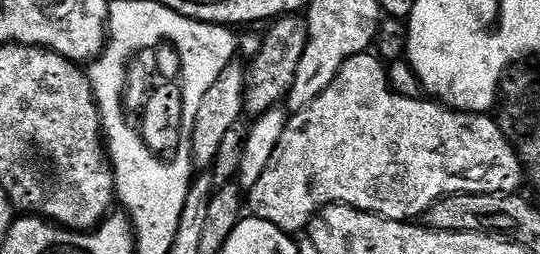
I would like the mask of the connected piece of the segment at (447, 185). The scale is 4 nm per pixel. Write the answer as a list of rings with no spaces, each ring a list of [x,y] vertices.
[[[364,53],[357,57],[349,57],[349,61],[341,65],[333,85],[329,85],[329,89],[325,89],[325,93],[321,93],[321,97],[314,99],[303,111],[296,111],[288,118],[285,133],[281,133],[281,141],[277,141],[277,149],[273,149],[273,157],[269,157],[269,165],[265,173],[261,173],[261,181],[257,181],[257,185],[249,193],[249,211],[254,218],[269,221],[277,225],[277,229],[288,233],[306,232],[316,213],[332,205],[355,207],[358,211],[372,211],[375,215],[386,219],[415,221],[437,200],[447,195],[460,195],[461,193],[509,193],[514,195],[520,190],[519,186],[524,186],[524,183],[523,162],[519,160],[519,154],[515,152],[513,145],[505,137],[503,130],[499,128],[498,122],[490,114],[453,111],[449,107],[444,107],[442,103],[432,101],[427,97],[410,99],[404,95],[397,95],[387,81],[387,67],[384,60],[380,59],[378,54]]]

